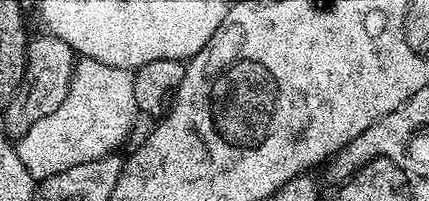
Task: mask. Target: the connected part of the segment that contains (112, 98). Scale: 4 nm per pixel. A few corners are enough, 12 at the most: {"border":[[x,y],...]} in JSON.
{"border":[[79,58],[57,110],[16,143],[36,181],[113,152],[134,77]]}

